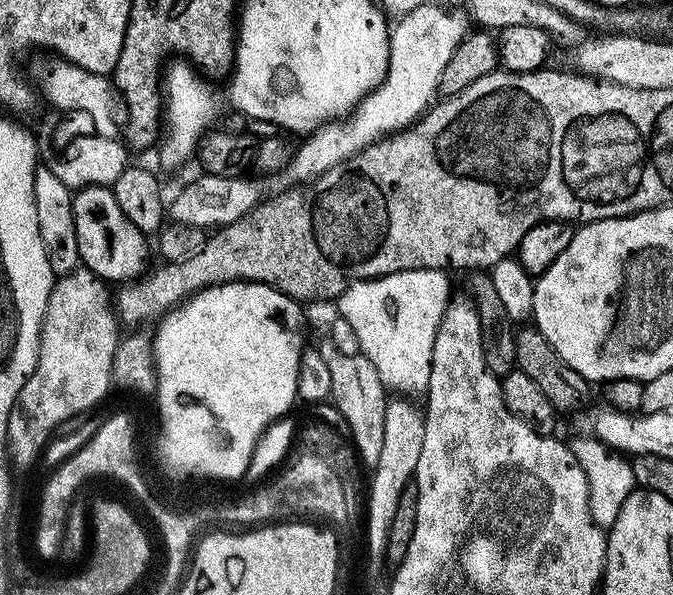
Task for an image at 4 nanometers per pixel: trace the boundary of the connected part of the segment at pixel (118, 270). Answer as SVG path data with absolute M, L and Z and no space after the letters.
M89 184L87 188L79 189L72 197L72 209L74 234L78 234L78 254L83 267L105 282L131 282L145 275L149 267L149 237L140 232L138 226L126 218L126 214L122 214L111 187Z

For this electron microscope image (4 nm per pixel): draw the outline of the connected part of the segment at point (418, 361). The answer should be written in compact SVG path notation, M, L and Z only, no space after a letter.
M442 268L395 272L375 280L355 280L338 298L338 315L358 334L359 355L374 362L385 389L396 394L427 393L434 338L450 299L448 276Z

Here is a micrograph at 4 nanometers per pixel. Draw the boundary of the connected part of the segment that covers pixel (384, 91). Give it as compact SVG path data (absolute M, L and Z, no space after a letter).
M431 2L401 15L388 33L388 75L382 83L373 88L351 114L327 121L311 133L305 139L308 141L293 151L292 159L284 169L267 177L267 191L275 194L305 184L307 180L321 176L326 170L358 154L363 148L369 148L377 140L416 123L437 99L442 69L446 67L446 62L450 62L450 54L454 54L470 31L469 17L460 12L448 13L436 2Z

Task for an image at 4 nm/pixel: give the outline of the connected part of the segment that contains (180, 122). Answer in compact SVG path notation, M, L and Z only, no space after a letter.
M176 63L180 64L166 72L166 131L159 145L160 160L168 168L176 168L179 164L186 163L191 156L193 159L201 136L211 125L208 123L216 116L216 96L204 85L205 77L198 74L191 63Z

